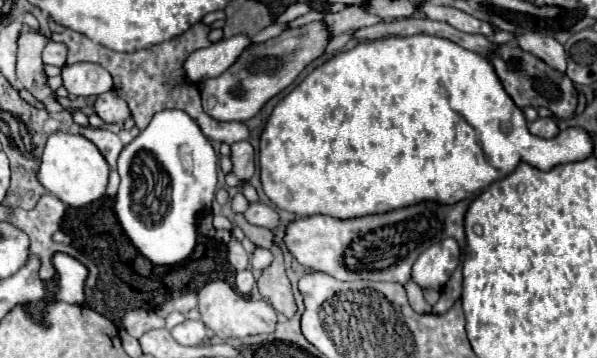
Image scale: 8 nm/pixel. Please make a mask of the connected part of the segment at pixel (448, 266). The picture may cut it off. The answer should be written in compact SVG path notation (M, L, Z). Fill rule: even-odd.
M448 237L430 249L426 249L412 267L412 281L422 289L442 289L452 271L460 265L460 245L456 239Z

